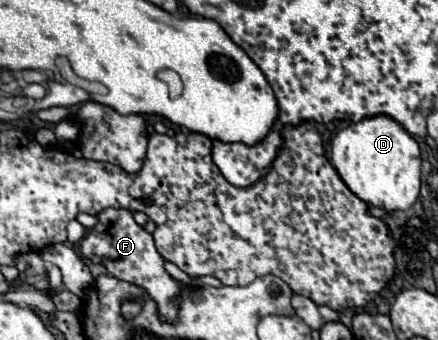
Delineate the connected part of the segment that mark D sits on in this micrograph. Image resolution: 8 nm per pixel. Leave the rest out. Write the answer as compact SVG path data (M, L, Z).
M391 117L363 119L339 131L331 141L331 165L343 183L367 205L385 211L405 211L421 191L421 151L417 141Z

